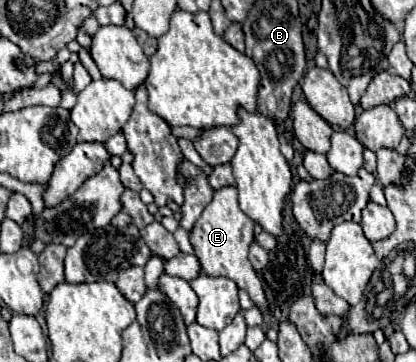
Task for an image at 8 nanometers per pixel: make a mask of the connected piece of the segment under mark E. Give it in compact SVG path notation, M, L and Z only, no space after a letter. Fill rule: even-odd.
M225 186L215 190L215 196L211 200L211 204L203 210L203 214L199 216L195 228L191 230L189 238L195 250L195 256L201 262L201 270L207 276L225 276L231 278L239 288L247 290L247 294L251 296L251 300L255 302L255 306L259 310L267 308L267 300L263 294L263 286L261 280L257 278L257 272L253 270L253 266L247 260L247 250L253 242L253 228L255 222L241 212L239 202L237 202L237 186Z

